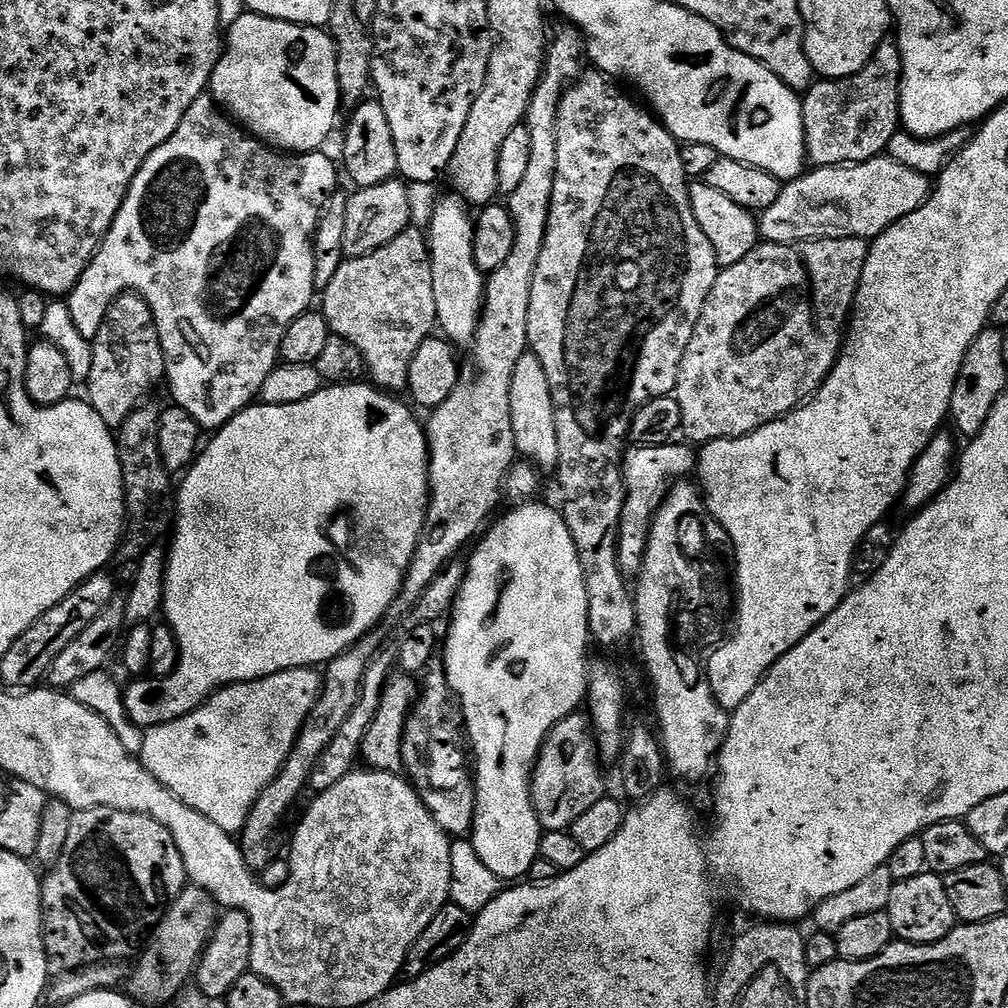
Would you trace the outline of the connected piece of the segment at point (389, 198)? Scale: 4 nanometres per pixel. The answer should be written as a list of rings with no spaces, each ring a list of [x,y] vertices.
[[[393,178],[378,186],[353,191],[349,195],[346,206],[346,235],[342,237],[342,250],[347,259],[353,260],[378,250],[382,246],[386,246],[386,242],[394,242],[394,238],[398,238],[398,234],[402,234],[402,230],[409,228],[413,223],[412,196],[408,193],[407,187],[409,188],[409,185],[403,179]]]

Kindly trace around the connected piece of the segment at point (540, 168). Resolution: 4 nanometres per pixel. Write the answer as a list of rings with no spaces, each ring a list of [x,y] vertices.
[[[563,26],[556,32],[556,37],[551,37],[548,45],[548,51],[544,57],[544,73],[540,75],[538,86],[532,95],[532,101],[528,107],[528,115],[526,123],[530,130],[530,163],[528,173],[524,177],[524,181],[518,185],[518,190],[514,190],[514,194],[507,197],[506,207],[508,213],[514,218],[514,250],[510,250],[510,258],[506,258],[506,262],[498,270],[494,270],[487,277],[484,285],[484,309],[480,311],[480,324],[476,328],[476,336],[472,339],[470,351],[472,351],[472,368],[465,367],[460,373],[460,384],[454,390],[454,394],[450,394],[450,398],[446,398],[446,402],[442,402],[442,406],[431,409],[429,420],[426,420],[426,435],[428,437],[428,513],[424,519],[424,529],[420,535],[418,546],[414,550],[414,558],[410,562],[408,572],[404,575],[404,584],[400,588],[400,596],[397,598],[395,607],[397,609],[410,610],[422,598],[422,594],[430,582],[434,582],[434,578],[438,578],[438,574],[444,569],[448,563],[457,559],[461,555],[460,551],[471,545],[473,541],[481,535],[482,529],[485,527],[484,519],[491,514],[496,508],[496,503],[499,502],[500,496],[502,500],[502,493],[504,492],[504,479],[508,477],[508,472],[513,464],[517,463],[518,453],[516,451],[516,443],[514,442],[514,430],[510,422],[510,382],[514,378],[514,366],[518,366],[518,358],[522,358],[524,352],[529,351],[528,347],[528,331],[526,330],[526,318],[530,310],[530,286],[534,278],[534,270],[538,266],[538,254],[542,254],[542,242],[546,238],[546,226],[548,225],[548,211],[550,210],[550,198],[554,194],[554,174],[556,173],[556,119],[558,118],[558,110],[560,109],[560,100],[564,97],[567,89],[571,88],[582,75],[582,67],[580,63],[586,60],[586,40],[579,28],[575,26]]]

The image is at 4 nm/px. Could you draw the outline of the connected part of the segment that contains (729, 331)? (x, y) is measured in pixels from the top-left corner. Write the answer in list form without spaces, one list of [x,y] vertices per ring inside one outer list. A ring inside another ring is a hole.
[[[862,238],[797,240],[794,244],[761,242],[754,250],[750,250],[750,254],[746,254],[746,258],[742,258],[742,262],[734,262],[734,266],[720,269],[720,273],[716,275],[714,290],[710,290],[710,298],[706,298],[706,306],[702,306],[698,326],[694,326],[690,346],[686,346],[686,354],[682,354],[682,366],[678,370],[678,382],[674,393],[680,407],[680,426],[683,435],[688,435],[693,440],[693,445],[703,446],[711,440],[742,438],[770,422],[782,419],[815,396],[828,375],[832,373],[832,367],[836,365],[836,359],[839,358],[840,350],[844,346],[846,329],[853,313],[852,304],[856,300],[856,291],[860,285],[869,247],[869,241]]]

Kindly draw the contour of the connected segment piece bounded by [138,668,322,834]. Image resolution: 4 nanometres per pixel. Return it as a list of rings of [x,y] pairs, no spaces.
[[[291,668],[278,674],[270,674],[261,680],[251,680],[245,684],[229,684],[228,687],[221,688],[213,696],[209,696],[202,706],[198,706],[198,710],[194,710],[182,718],[174,718],[174,722],[166,722],[162,726],[147,729],[144,733],[142,750],[138,754],[139,759],[142,761],[144,768],[150,770],[150,774],[154,774],[154,778],[158,778],[158,782],[162,782],[162,786],[166,786],[166,790],[170,790],[178,799],[186,802],[186,806],[198,810],[198,814],[210,818],[210,822],[214,822],[214,826],[222,826],[222,830],[233,834],[243,833],[244,823],[248,820],[248,815],[256,800],[266,790],[266,786],[270,786],[270,782],[274,782],[274,778],[280,773],[282,766],[288,760],[289,754],[294,750],[306,718],[318,702],[321,683],[322,676],[316,668]]]

